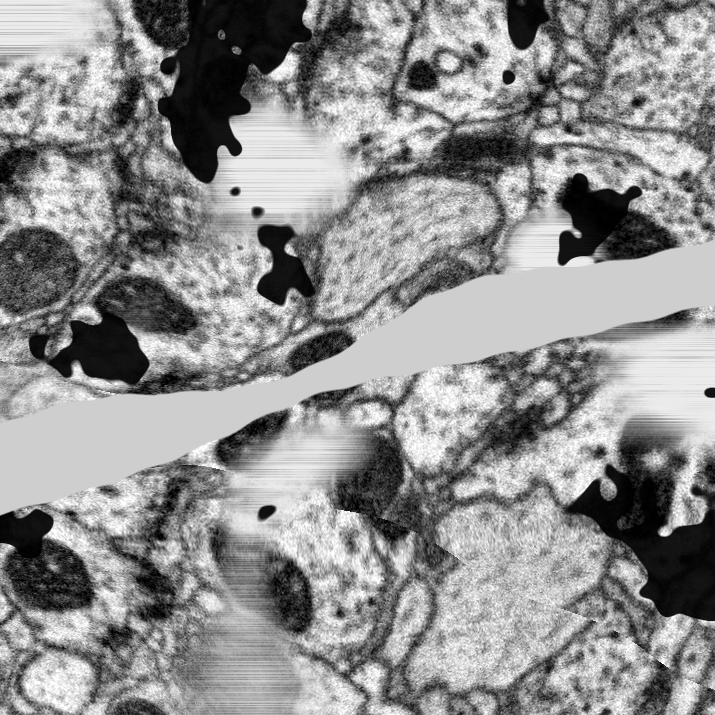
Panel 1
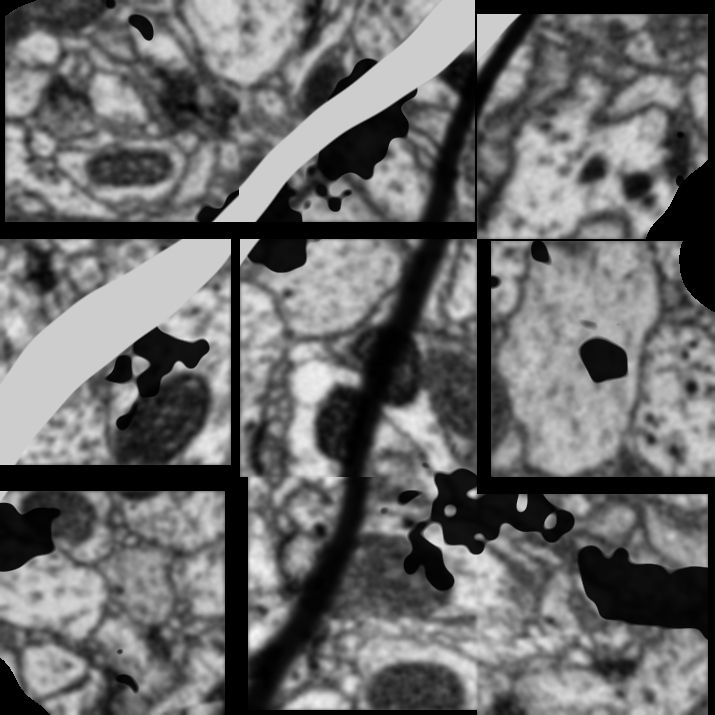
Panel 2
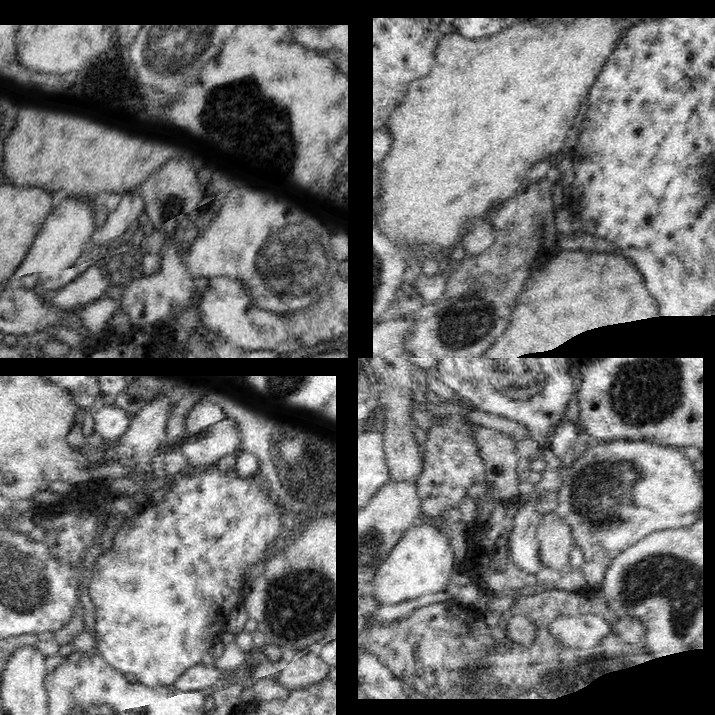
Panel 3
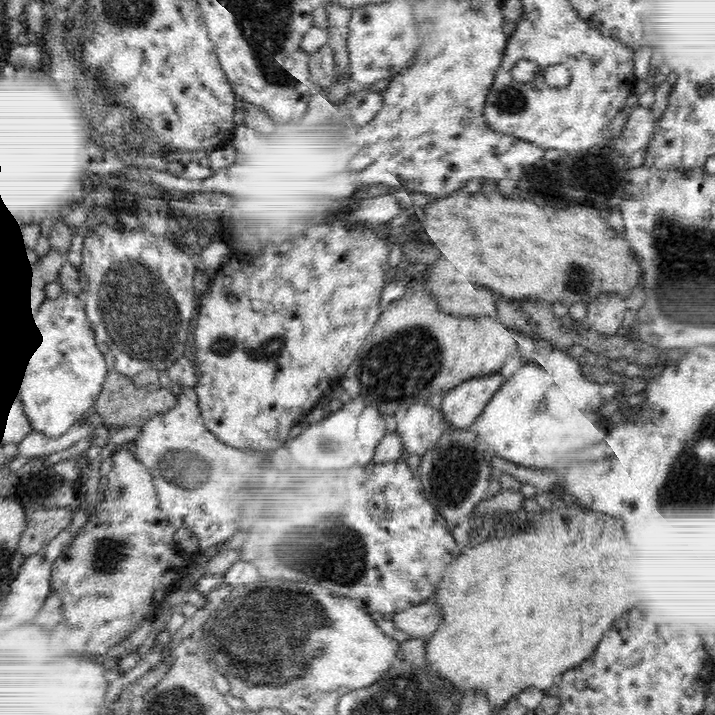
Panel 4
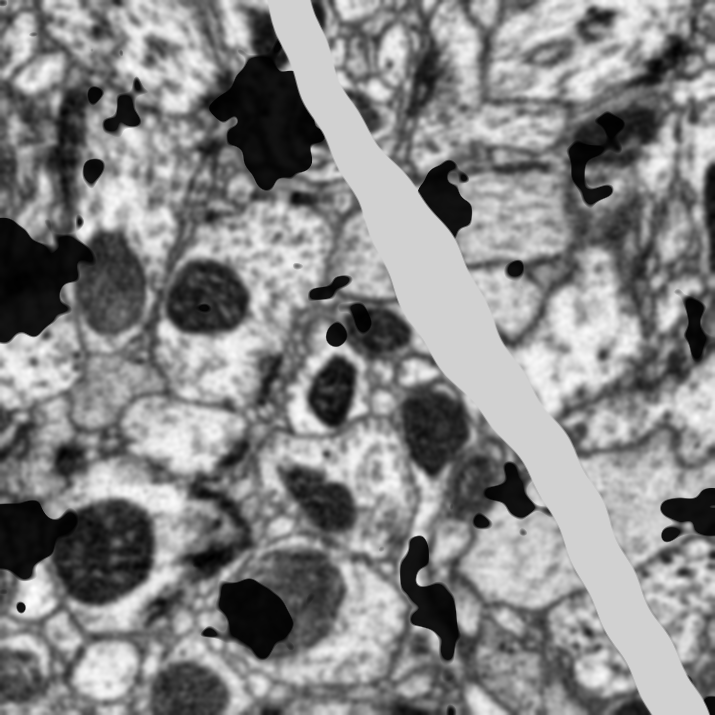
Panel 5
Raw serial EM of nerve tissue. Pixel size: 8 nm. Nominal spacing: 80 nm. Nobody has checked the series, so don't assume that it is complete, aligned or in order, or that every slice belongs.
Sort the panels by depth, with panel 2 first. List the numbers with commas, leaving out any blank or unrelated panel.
2, 5, 1, 4, 3

